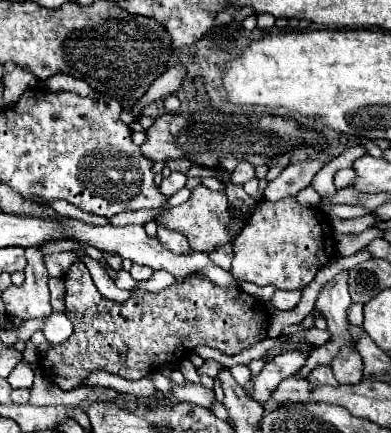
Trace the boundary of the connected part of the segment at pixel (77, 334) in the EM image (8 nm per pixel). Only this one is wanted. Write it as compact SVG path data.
M81 261L69 267L63 283L65 315L73 323L73 335L61 345L51 345L39 361L45 377L49 371L53 383L63 391L79 387L93 371L109 371L129 381L141 379L165 369L157 365L177 365L185 353L199 345L237 355L263 339L271 319L263 303L239 287L219 287L199 275L187 275L181 283L157 293L133 289L125 303L105 299Z

